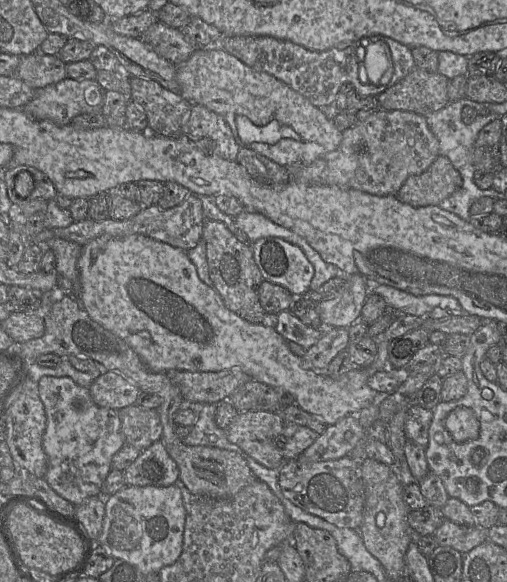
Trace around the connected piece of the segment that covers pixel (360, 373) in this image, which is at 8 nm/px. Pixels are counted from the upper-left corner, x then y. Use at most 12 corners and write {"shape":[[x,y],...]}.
{"shape":[[82,246],[78,300],[153,372],[236,367],[327,426],[379,393],[339,379],[250,323],[185,250]]}

